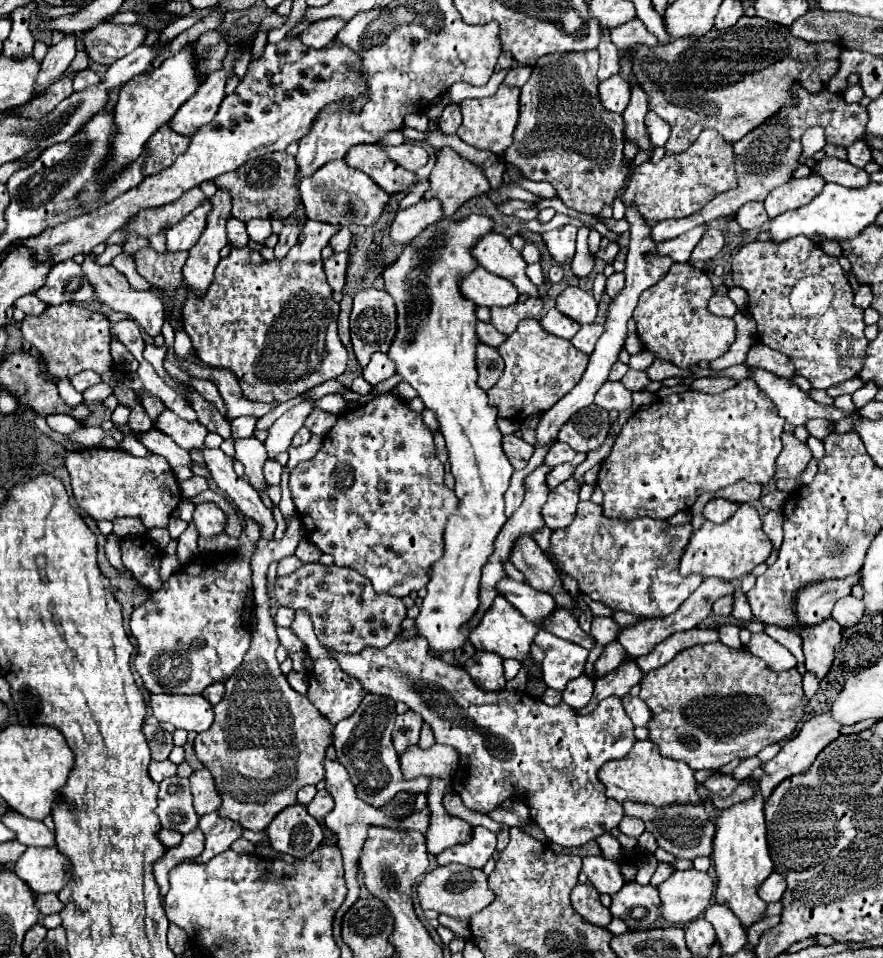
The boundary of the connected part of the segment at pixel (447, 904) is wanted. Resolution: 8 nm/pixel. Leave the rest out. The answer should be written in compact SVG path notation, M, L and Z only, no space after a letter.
M450 863L450 865L436 867L424 875L422 883L418 885L418 899L420 899L422 909L434 909L439 914L448 915L460 921L470 921L472 915L476 915L488 903L492 903L494 893L490 891L488 877L482 869L472 869L472 867L464 867L458 863Z

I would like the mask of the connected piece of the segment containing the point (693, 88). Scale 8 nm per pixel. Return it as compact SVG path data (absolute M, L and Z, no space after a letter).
M742 17L730 29L712 29L708 35L702 35L702 39L674 39L658 47L634 47L634 75L650 95L650 109L670 125L670 139L664 145L666 155L678 155L688 149L704 129L718 131L728 143L738 141L788 103L788 87L792 81L800 81L808 91L820 91L838 69L838 51L840 47L834 43L802 41L778 23L768 23L760 17Z

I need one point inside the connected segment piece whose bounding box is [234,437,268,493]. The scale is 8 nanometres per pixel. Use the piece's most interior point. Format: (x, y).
(250, 452)

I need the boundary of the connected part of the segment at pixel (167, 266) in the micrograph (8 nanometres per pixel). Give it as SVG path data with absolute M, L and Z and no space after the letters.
M140 249L136 253L136 269L150 283L164 291L178 291L182 285L182 267L188 259L186 251L158 255L154 249Z

